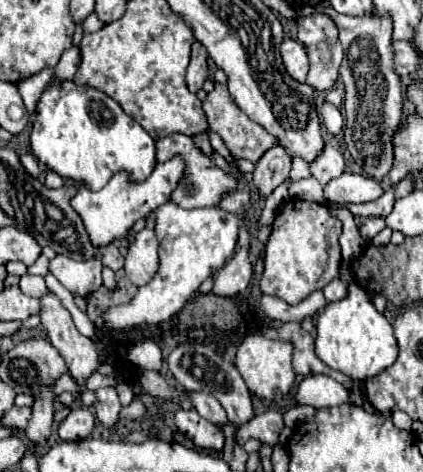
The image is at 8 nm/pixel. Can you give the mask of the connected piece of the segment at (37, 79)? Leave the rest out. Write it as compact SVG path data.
M43 71L29 77L29 79L23 79L19 83L19 93L23 97L23 103L25 103L27 111L29 111L29 115L37 113L37 103L41 99L41 93L45 91L45 87L47 85L43 85Z

